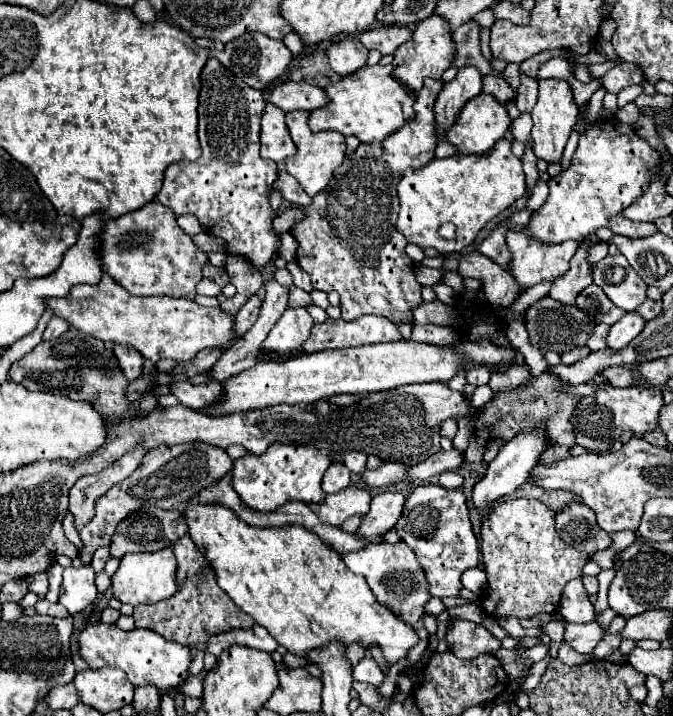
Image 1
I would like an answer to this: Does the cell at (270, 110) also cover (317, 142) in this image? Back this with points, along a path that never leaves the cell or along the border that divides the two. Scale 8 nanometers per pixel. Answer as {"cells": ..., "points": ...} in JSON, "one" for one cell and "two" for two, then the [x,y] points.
{"cells":"two","points":[[282,165],[285,159],[297,154],[297,147],[295,147],[291,139],[291,134],[286,124],[286,114]]}

